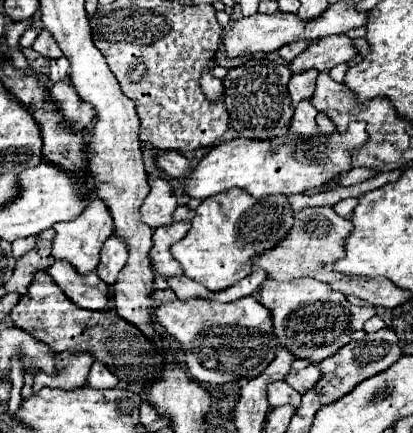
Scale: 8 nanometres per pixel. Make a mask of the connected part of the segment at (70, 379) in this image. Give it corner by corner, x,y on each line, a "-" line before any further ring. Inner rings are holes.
61,352
57,354
57,372
55,376
35,374
33,390
41,390
45,386
53,388
79,388
87,382
87,374
93,364
93,354
89,352

